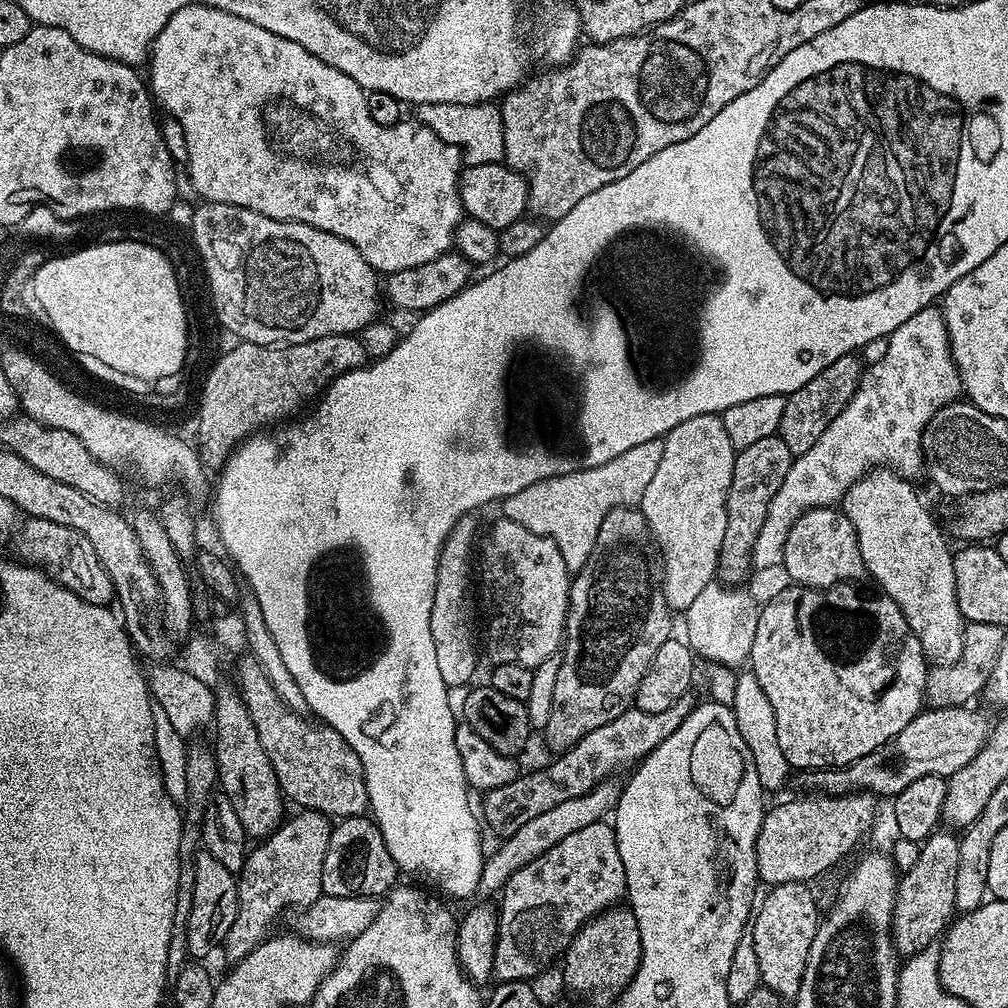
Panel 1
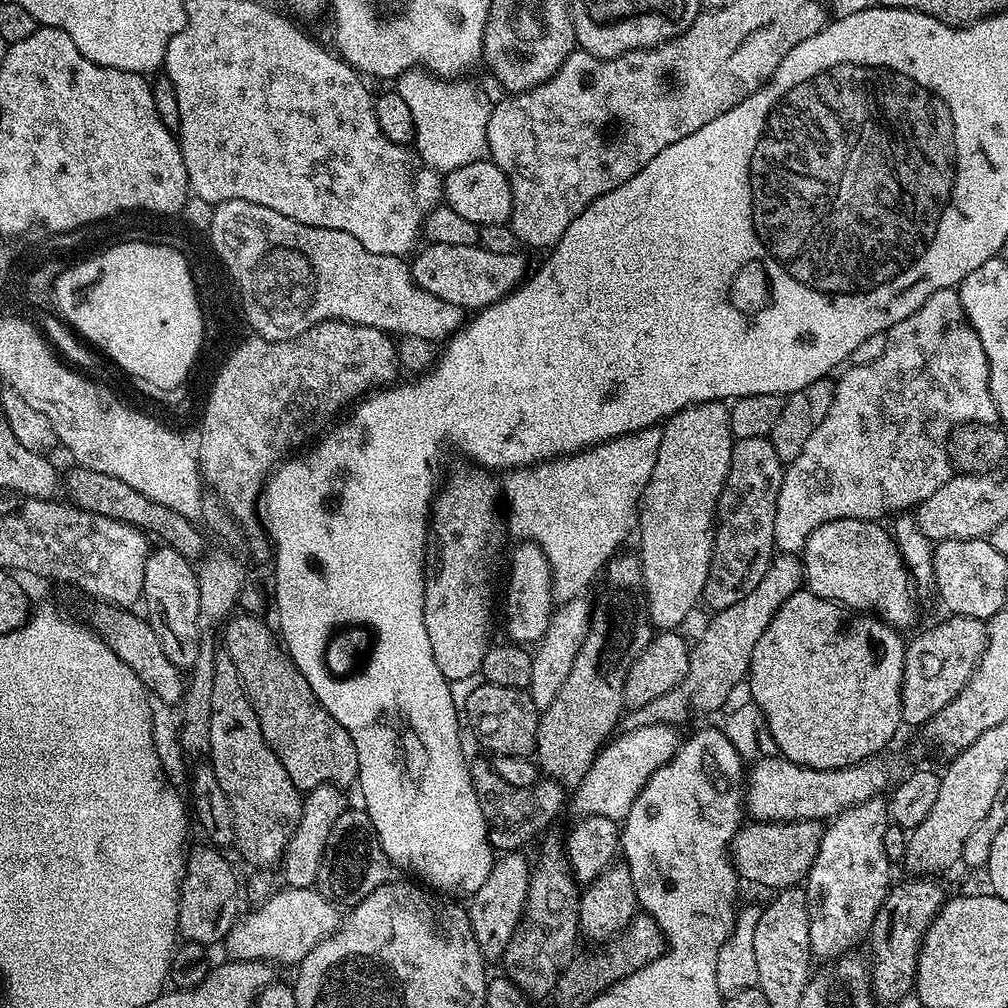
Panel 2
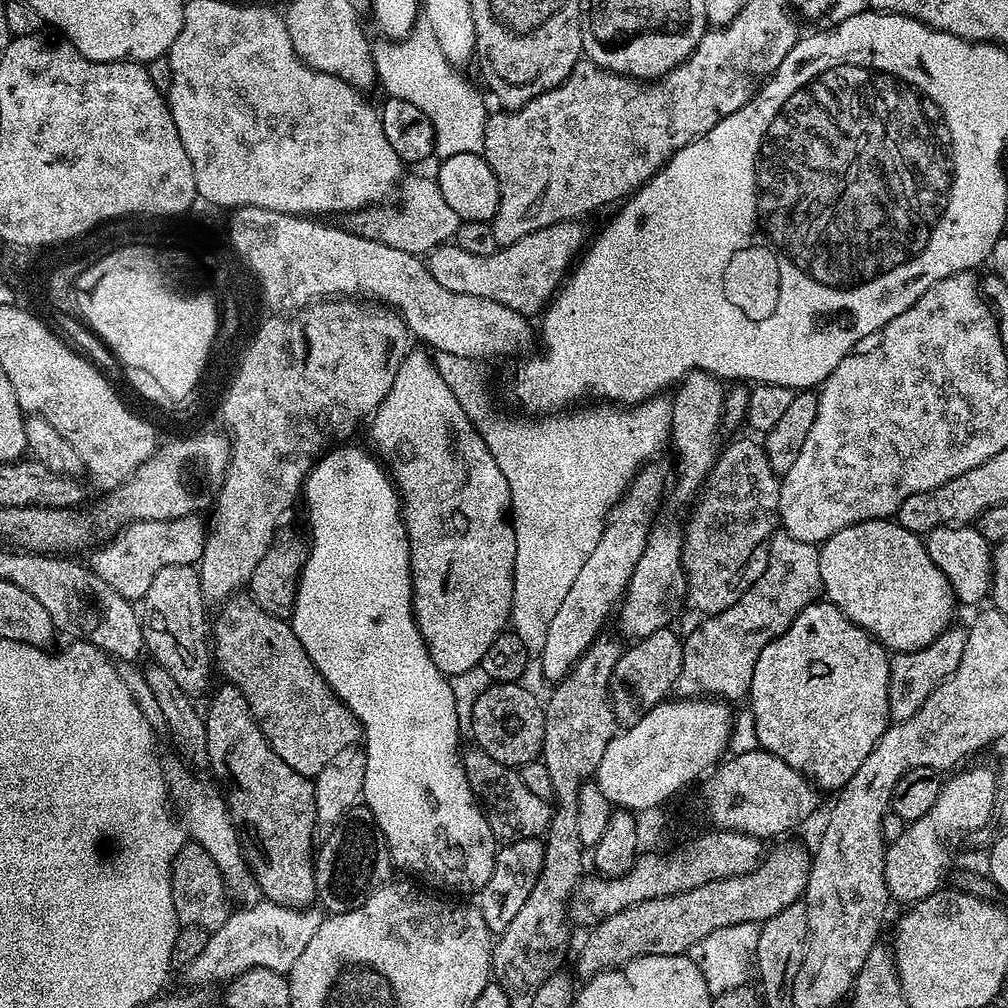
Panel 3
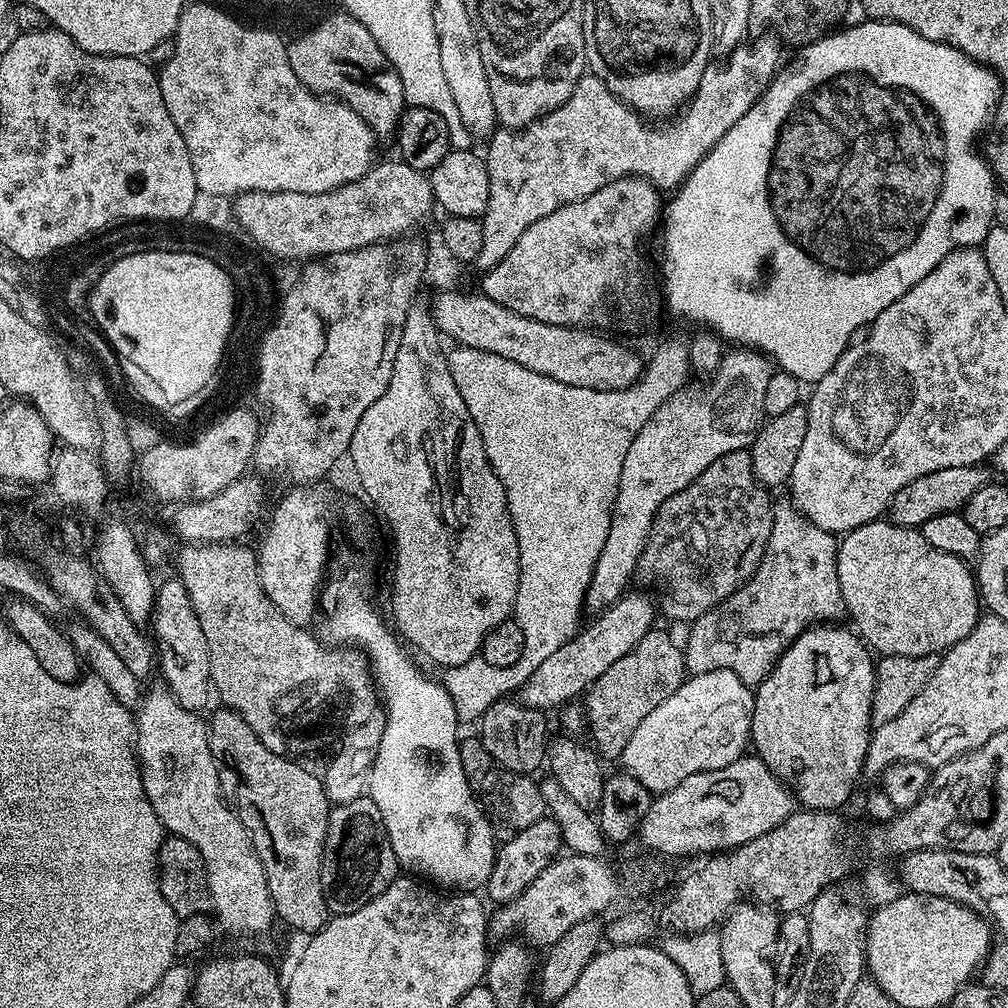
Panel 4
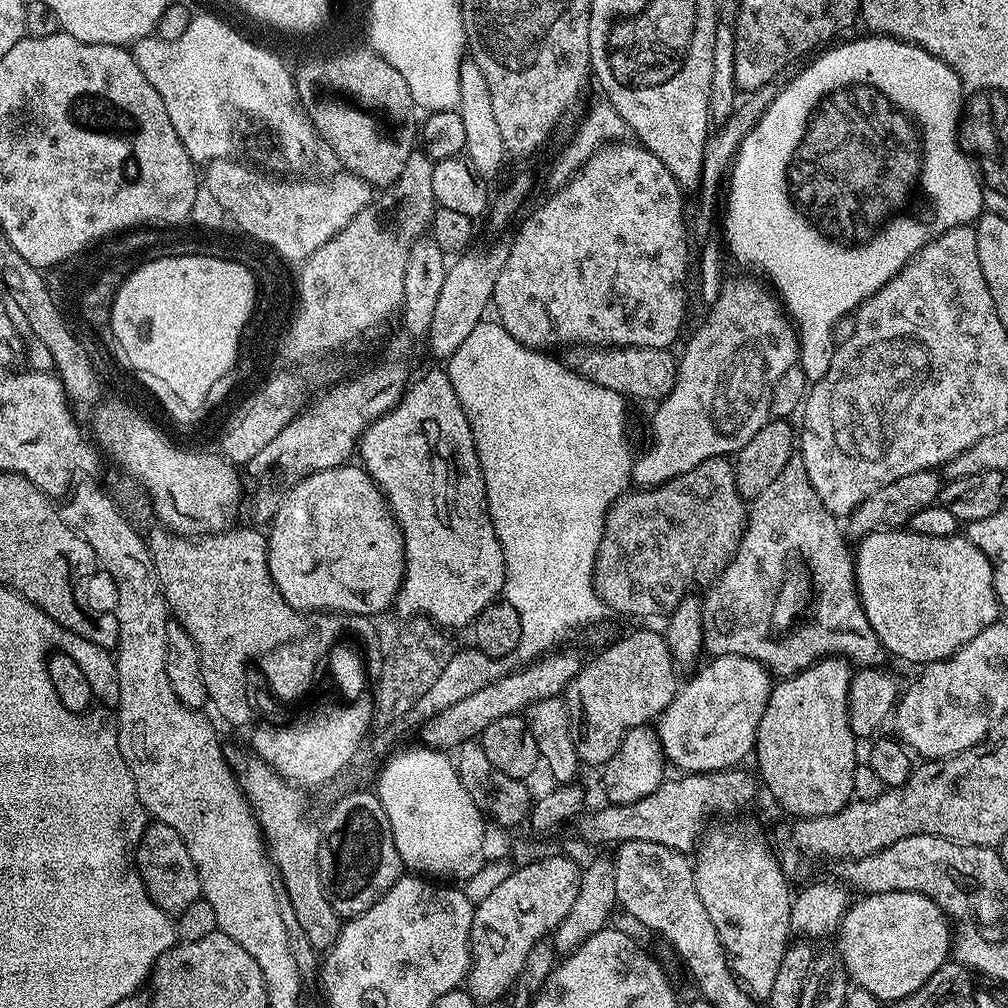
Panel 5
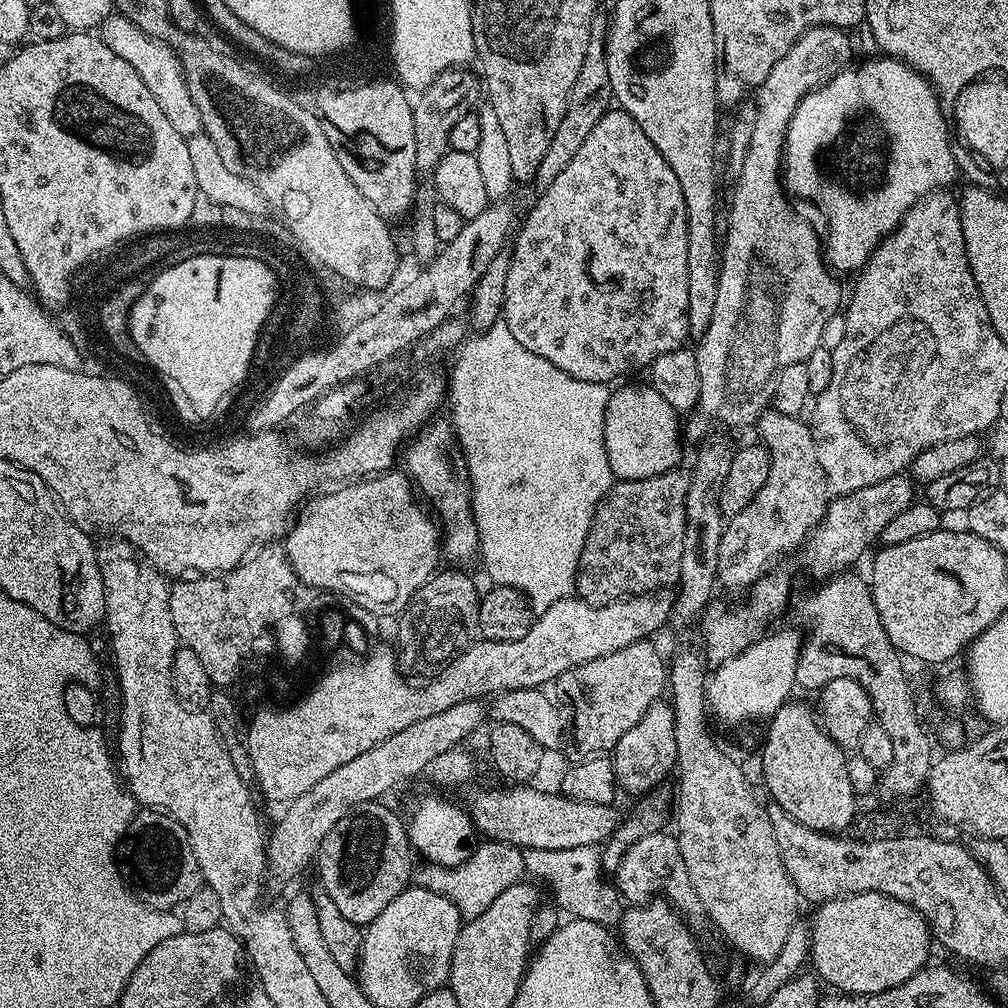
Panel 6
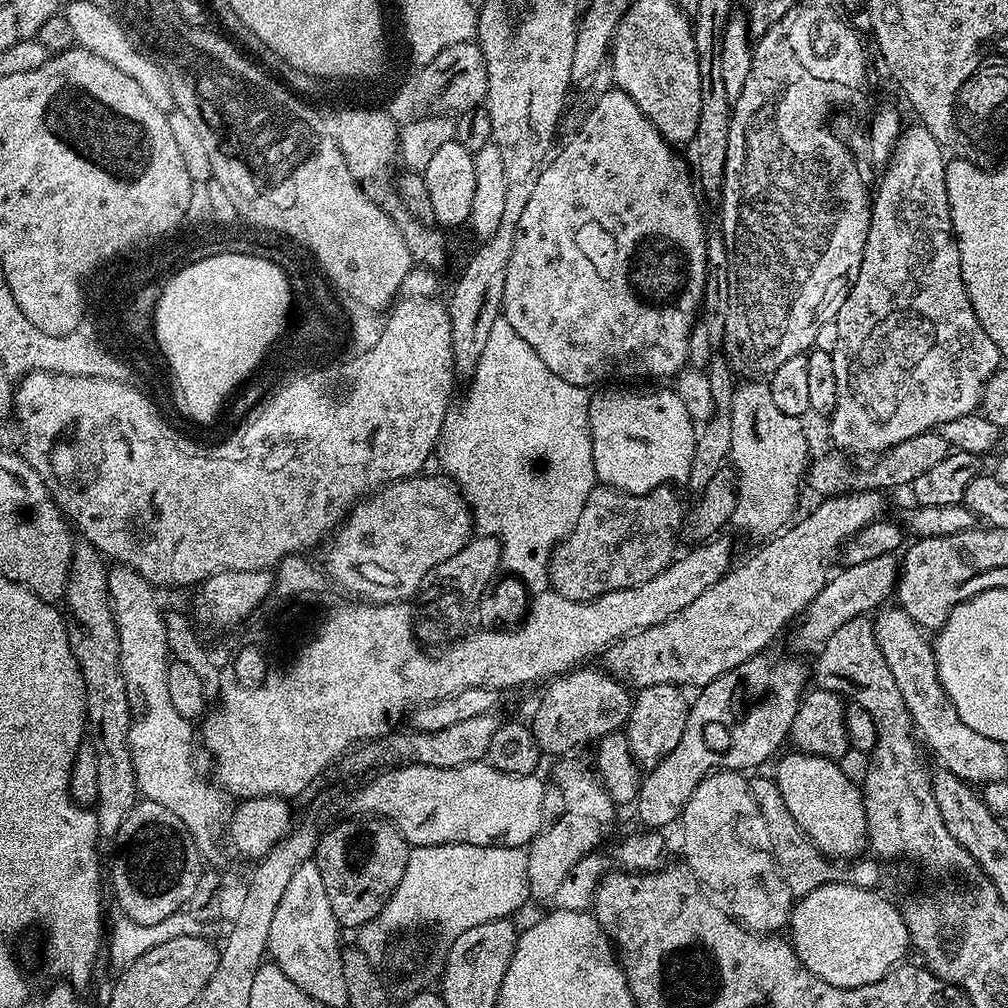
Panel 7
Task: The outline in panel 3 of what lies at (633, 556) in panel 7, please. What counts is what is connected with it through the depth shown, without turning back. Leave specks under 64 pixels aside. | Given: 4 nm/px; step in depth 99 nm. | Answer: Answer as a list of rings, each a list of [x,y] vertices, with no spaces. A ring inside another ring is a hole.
[[[732,440],[728,445],[719,449],[716,457],[716,464],[708,471],[708,478],[704,482],[703,488],[700,489],[695,497],[696,505],[692,508],[692,513],[688,516],[688,521],[683,521],[682,531],[684,534],[684,549],[682,550],[682,562],[684,563],[684,573],[686,574],[686,582],[688,583],[688,595],[686,597],[687,607],[693,608],[694,611],[700,612],[701,617],[713,616],[722,610],[726,610],[730,606],[734,606],[734,602],[738,602],[738,598],[742,598],[742,594],[746,594],[746,590],[750,590],[750,586],[754,586],[754,582],[758,582],[758,578],[762,578],[762,574],[766,570],[766,562],[768,561],[768,543],[772,540],[772,533],[777,531],[778,517],[780,515],[780,482],[781,477],[770,466],[770,462],[764,453],[763,443],[752,440]]]

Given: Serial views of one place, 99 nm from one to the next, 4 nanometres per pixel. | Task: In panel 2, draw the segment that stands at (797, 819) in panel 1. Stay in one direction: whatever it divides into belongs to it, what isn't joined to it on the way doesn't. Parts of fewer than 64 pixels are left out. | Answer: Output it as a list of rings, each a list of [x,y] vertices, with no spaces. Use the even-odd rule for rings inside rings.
[[[818,820],[748,822],[732,839],[732,864],[741,881],[779,890],[799,885],[805,879],[820,849],[824,828]]]

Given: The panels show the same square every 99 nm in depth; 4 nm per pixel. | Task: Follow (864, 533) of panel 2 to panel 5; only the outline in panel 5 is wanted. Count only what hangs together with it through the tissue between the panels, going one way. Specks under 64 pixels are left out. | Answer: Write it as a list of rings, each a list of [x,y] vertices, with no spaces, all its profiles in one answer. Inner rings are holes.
[[[877,530],[863,537],[857,544],[860,545],[854,548],[854,563],[856,566],[856,589],[860,595],[860,605],[870,622],[870,626],[874,628],[874,634],[878,634],[885,653],[892,655],[893,652],[898,659],[909,660],[910,663],[916,664],[915,666],[933,664],[939,660],[945,660],[947,656],[952,656],[959,648],[966,646],[966,642],[970,642],[970,638],[974,638],[974,634],[986,630],[986,626],[997,623],[1001,619],[1002,609],[1000,599],[994,590],[992,564],[986,558],[986,554],[982,554],[982,550],[978,550],[974,546],[974,542],[968,540],[967,535],[923,536],[911,530]]]

